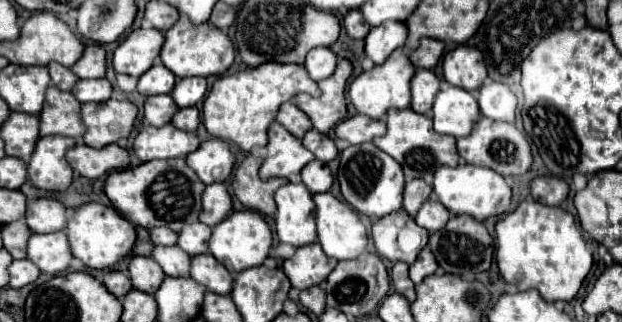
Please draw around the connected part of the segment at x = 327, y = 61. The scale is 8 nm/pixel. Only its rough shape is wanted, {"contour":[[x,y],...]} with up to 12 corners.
{"contour":[[331,48],[307,54],[305,68],[315,82],[329,78],[337,66]]}

